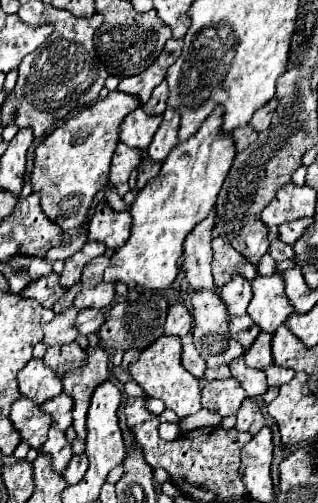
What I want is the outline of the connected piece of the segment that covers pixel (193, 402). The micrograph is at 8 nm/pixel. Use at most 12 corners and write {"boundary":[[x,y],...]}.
{"boundary":[[163,335],[129,365],[145,395],[183,419],[201,409],[181,339]]}

